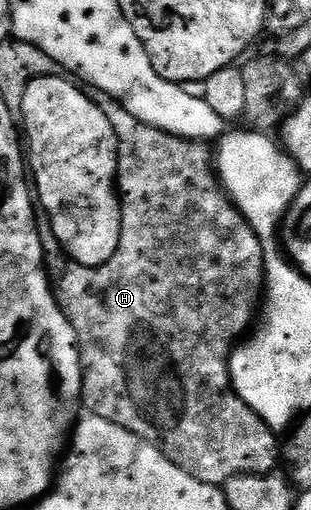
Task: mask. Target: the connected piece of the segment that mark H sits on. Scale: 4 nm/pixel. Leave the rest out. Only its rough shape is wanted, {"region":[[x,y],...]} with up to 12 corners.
{"region":[[87,86],[119,247],[36,215],[81,406],[196,481],[271,474],[230,383],[260,237],[205,142]]}

